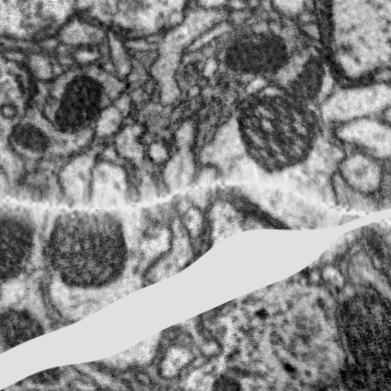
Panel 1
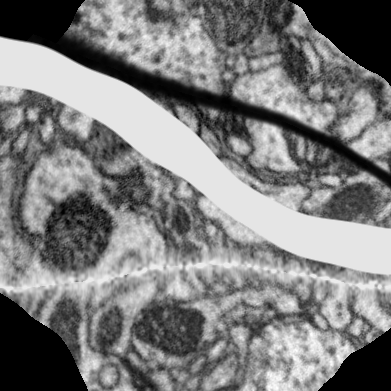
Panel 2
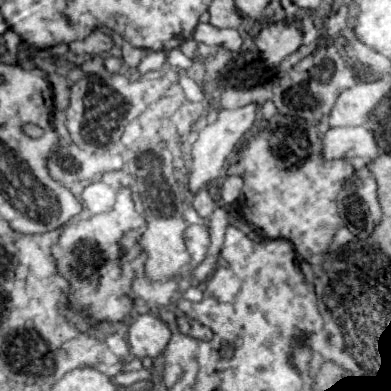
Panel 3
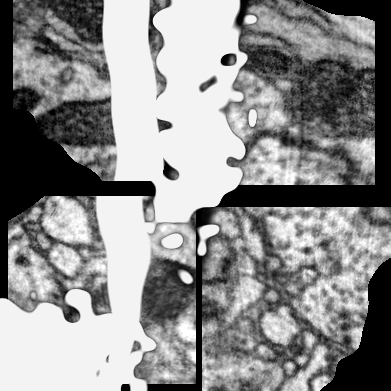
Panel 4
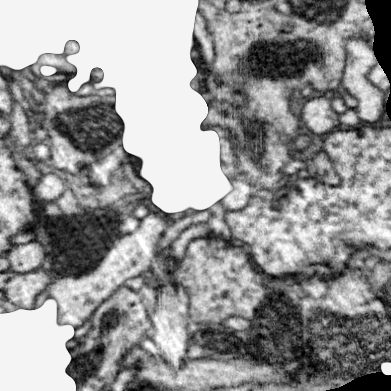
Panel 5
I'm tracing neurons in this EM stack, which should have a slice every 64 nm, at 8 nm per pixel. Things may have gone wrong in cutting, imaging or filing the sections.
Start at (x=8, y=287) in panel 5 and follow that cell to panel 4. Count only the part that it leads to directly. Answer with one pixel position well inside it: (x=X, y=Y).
(x=66, y=220)

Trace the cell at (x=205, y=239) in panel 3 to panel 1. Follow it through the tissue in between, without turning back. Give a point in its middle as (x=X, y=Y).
(x=195, y=220)

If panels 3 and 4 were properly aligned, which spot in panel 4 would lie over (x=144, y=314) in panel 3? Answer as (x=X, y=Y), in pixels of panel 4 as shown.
(x=262, y=314)

